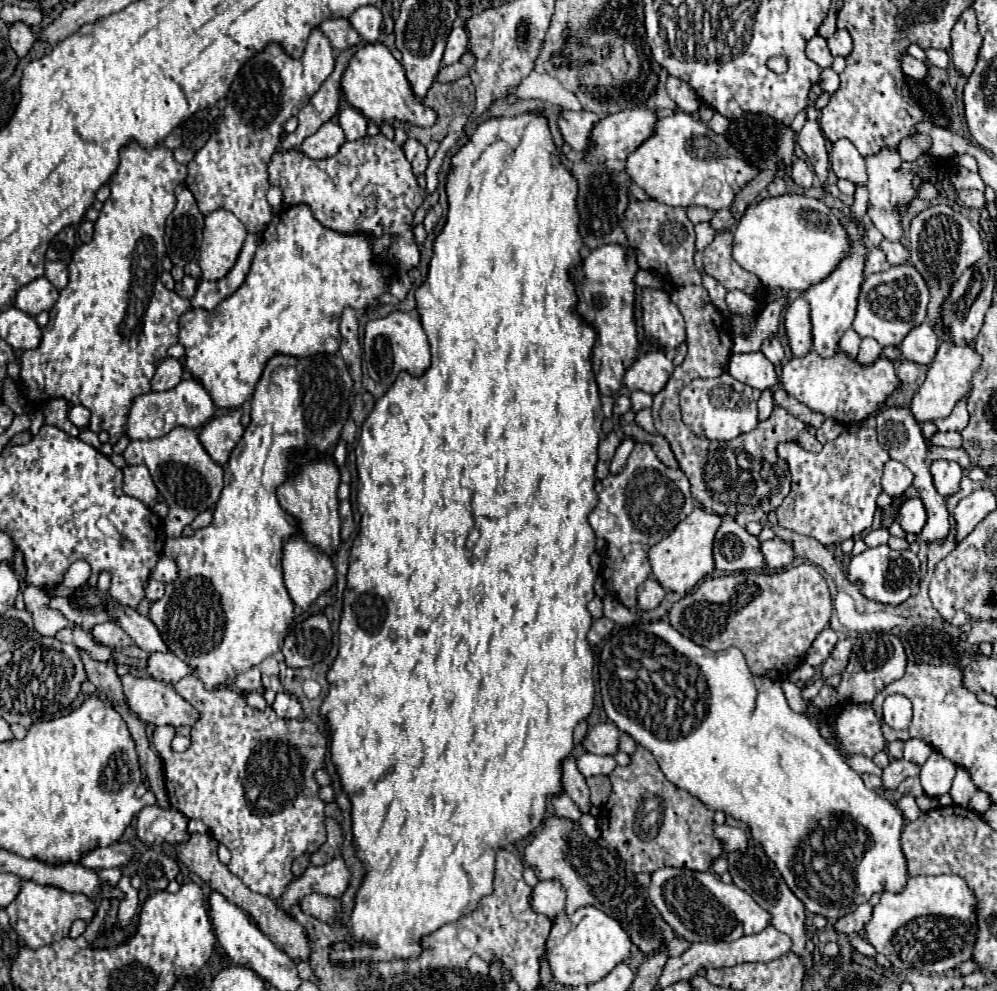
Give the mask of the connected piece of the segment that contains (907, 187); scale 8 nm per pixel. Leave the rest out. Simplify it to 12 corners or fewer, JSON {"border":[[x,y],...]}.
{"border":[[881,150],[865,158],[867,216],[891,242],[903,236],[909,206],[931,155],[905,162]]}

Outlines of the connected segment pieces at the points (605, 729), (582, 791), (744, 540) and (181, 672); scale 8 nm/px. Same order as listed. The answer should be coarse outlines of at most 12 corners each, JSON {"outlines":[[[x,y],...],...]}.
{"outlines":[[[595,724],[583,738],[591,754],[615,754],[615,724]],[[573,756],[563,760],[565,792],[589,812],[589,788]],[[723,520],[713,542],[715,568],[755,570],[765,564],[759,540]],[[155,652],[147,668],[155,680],[175,684],[195,670],[175,654]]]}

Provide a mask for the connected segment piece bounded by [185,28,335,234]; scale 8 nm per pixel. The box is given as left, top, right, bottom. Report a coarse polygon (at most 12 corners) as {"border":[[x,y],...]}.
{"border":[[315,28],[241,68],[217,132],[187,164],[205,216],[261,234],[283,124],[331,76]]}

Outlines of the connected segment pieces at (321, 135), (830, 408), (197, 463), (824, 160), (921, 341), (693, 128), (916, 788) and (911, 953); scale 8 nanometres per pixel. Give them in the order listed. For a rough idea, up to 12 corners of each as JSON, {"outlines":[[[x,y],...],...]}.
{"outlines":[[[337,120],[301,144],[309,158],[329,158],[345,144]],[[845,352],[791,358],[779,380],[841,424],[865,420],[899,386],[893,362]],[[195,430],[129,442],[169,506],[167,538],[211,510],[223,468]],[[807,120],[797,144],[811,160],[819,186],[827,182],[829,156],[819,124]],[[915,326],[901,342],[901,358],[931,364],[939,336]],[[687,112],[627,174],[667,206],[731,208],[759,168]],[[917,776],[899,784],[901,794],[925,794]],[[957,874],[883,892],[867,940],[901,970],[971,960],[977,900]]]}

